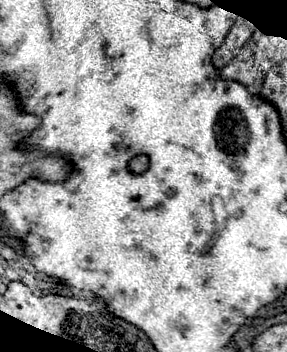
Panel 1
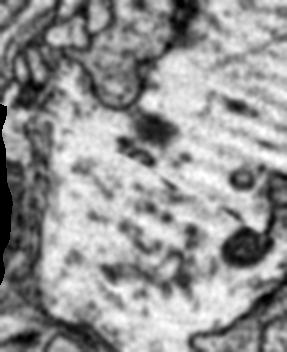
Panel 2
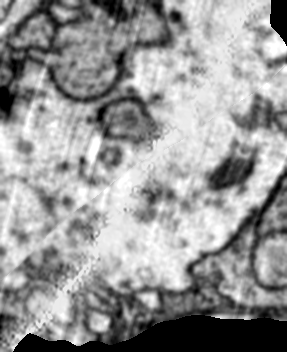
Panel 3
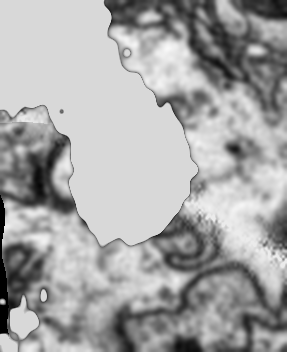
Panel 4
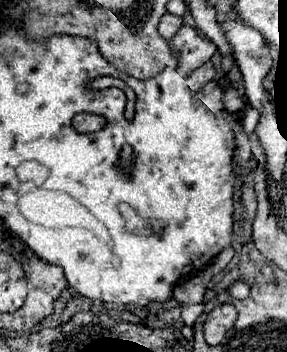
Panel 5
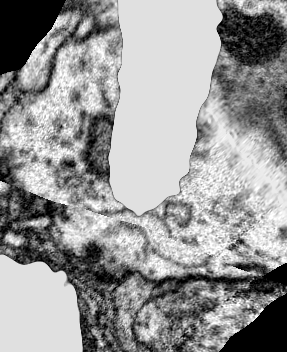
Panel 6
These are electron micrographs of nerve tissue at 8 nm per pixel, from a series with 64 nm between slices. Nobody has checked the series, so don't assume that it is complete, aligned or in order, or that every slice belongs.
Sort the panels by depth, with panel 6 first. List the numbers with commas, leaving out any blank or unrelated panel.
6, 5, 4, 3, 2, 1

